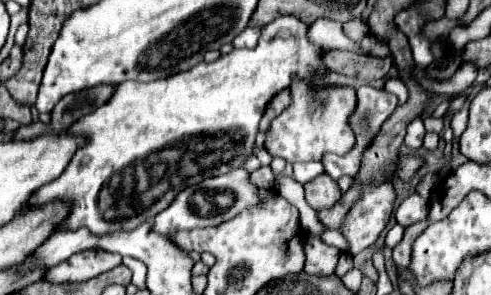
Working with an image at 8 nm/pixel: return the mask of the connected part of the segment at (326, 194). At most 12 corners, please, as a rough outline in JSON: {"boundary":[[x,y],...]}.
{"boundary":[[328,174],[304,184],[314,210],[332,208],[342,198]]}

